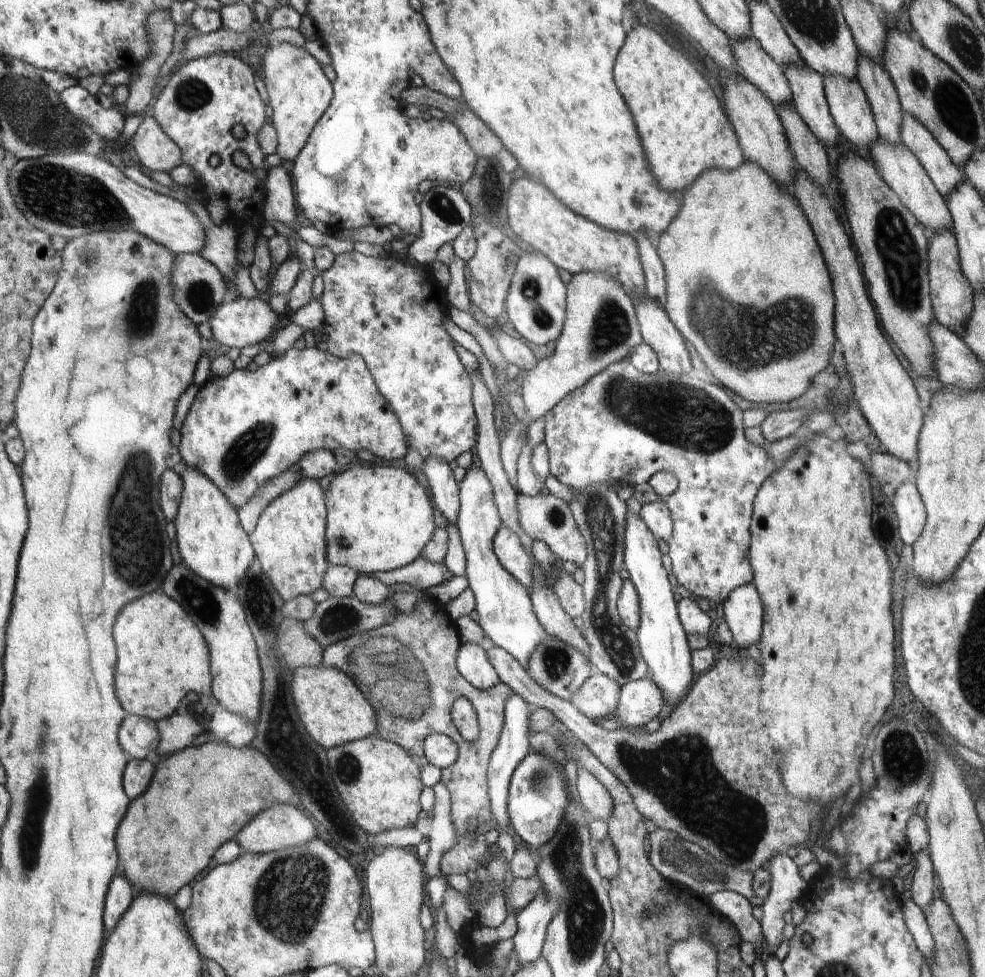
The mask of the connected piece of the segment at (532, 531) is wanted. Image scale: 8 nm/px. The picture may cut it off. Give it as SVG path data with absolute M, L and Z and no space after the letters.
M518 493L517 496L520 528L526 530L530 538L543 541L560 560L581 566L587 558L587 547L569 504L552 495L528 497Z

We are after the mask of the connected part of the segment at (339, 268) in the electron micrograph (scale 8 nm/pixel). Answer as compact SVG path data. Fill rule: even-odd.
M346 252L335 256L335 262L322 273L323 294L320 304L324 310L322 332L328 342L327 352L341 358L362 356L377 388L401 421L406 442L424 460L438 458L450 463L458 456L472 450L476 444L476 406L473 405L473 382L460 362L454 342L448 336L442 320L446 308L440 304L443 286L430 276L430 266L410 264L396 260L396 254L368 257L358 252Z

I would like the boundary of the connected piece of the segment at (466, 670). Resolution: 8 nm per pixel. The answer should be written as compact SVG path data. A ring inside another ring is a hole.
M462 644L457 653L457 664L462 676L478 690L490 690L501 682L497 670L486 656L486 650L477 644Z

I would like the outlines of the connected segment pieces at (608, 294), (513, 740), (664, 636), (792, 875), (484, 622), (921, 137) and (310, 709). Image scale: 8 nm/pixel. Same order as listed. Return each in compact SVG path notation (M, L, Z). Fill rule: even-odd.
M578 272L572 276L569 283L569 306L566 308L566 323L561 338L554 348L554 354L544 360L537 362L536 368L530 370L528 375L524 377L522 382L522 395L524 410L526 410L526 420L517 420L508 430L502 430L500 433L500 455L502 467L512 487L516 487L517 461L524 446L524 424L528 423L526 430L530 424L538 418L544 418L567 395L574 393L578 388L589 383L594 376L605 371L613 363L628 358L634 348L640 346L644 341L641 337L641 328L638 324L636 310L633 308L633 301L626 294L626 290L622 288L622 284L618 284L618 280L614 280L614 276L606 274L606 272Z
M512 694L512 698L506 698L505 708L505 730L501 734L500 743L493 752L492 759L489 761L488 786L490 810L493 812L493 819L498 822L498 832L505 830L510 823L508 815L507 802L509 798L509 784L518 768L518 764L526 758L528 752L528 732L529 732L529 714L531 707L518 694Z
M628 513L626 516L624 544L624 568L628 571L629 581L637 590L641 602L640 626L636 630L640 656L646 662L650 682L658 686L658 690L664 696L664 702L674 710L689 695L694 684L694 666L690 666L689 640L686 640L680 613L676 612L676 600L672 596L668 574L662 566L662 554L658 550L656 537L649 528L646 528L644 520L638 514Z
M788 855L774 856L774 860L766 868L770 873L771 889L762 905L764 912L759 923L768 943L767 952L772 955L783 941L783 916L790 912L791 904L801 898L807 883L794 860Z
M474 466L466 470L466 477L459 484L459 504L456 525L466 552L465 578L475 597L475 610L480 616L478 624L494 646L506 650L526 672L530 672L528 664L547 633L538 621L526 586L509 574L494 554L493 539L503 524L497 504L494 504L493 486L484 470Z
M903 112L904 120L900 126L900 140L917 156L925 171L929 173L933 184L943 197L949 195L965 178L962 168L956 166L932 133L912 118L912 114Z
M321 665L300 666L292 670L292 674L292 694L297 714L307 734L318 746L326 750L377 733L377 716L373 706L346 673Z

